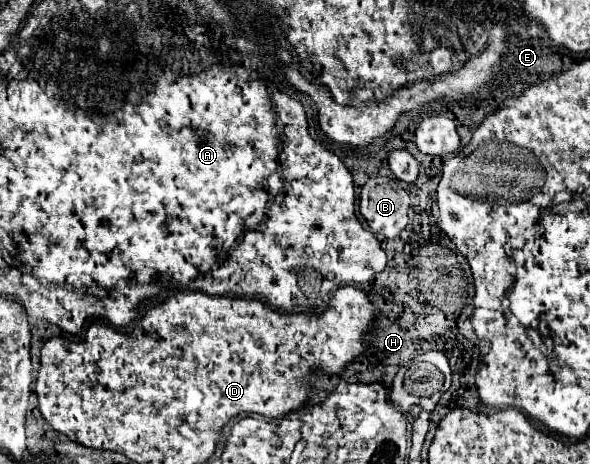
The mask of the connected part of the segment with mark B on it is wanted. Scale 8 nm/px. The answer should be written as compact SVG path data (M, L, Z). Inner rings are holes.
M373 177L365 183L359 197L359 211L371 231L385 237L399 237L407 227L409 191L393 177Z

